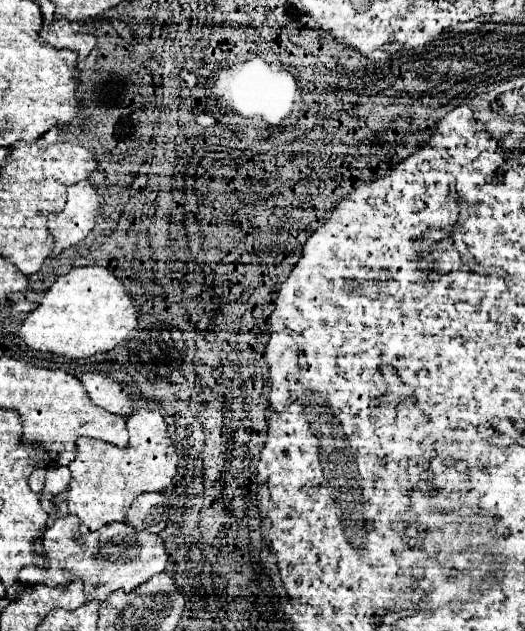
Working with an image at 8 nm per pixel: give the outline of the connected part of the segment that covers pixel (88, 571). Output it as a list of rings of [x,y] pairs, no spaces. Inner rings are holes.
[[[66,516],[52,520],[48,524],[48,530],[44,534],[44,546],[46,556],[50,560],[50,568],[36,568],[26,566],[20,570],[20,582],[22,584],[44,584],[50,588],[60,588],[60,584],[66,584],[74,580],[76,576],[84,582],[84,594],[88,600],[104,600],[114,590],[130,592],[136,586],[148,582],[154,574],[164,572],[168,554],[166,544],[158,534],[150,534],[146,530],[138,532],[128,524],[112,524],[104,530],[98,530],[94,534],[80,536],[78,540],[74,536],[76,518]]]

